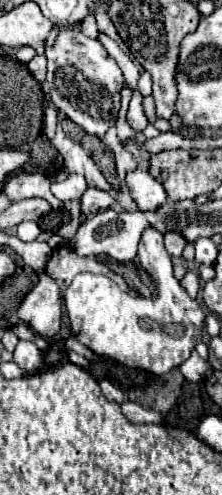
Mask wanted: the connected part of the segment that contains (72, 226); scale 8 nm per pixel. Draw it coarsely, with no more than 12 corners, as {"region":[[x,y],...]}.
{"region":[[79,200],[69,206],[70,222],[55,234],[71,240],[80,226]]}

